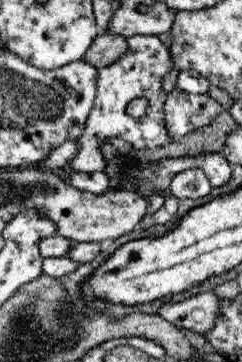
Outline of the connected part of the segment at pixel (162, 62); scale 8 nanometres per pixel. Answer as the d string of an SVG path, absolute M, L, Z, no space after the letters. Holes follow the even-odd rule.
M137 35L128 37L128 50L110 66L98 69L97 90L94 106L88 118L82 136L76 140L78 154L68 164L76 172L104 171L107 162L101 153L100 140L120 137L132 144L133 149L160 148L171 142L164 120L164 104L167 97L162 82L172 70L174 59L170 50L164 46L158 36ZM134 99L148 99L148 112L140 118L132 118L127 113L127 104Z

